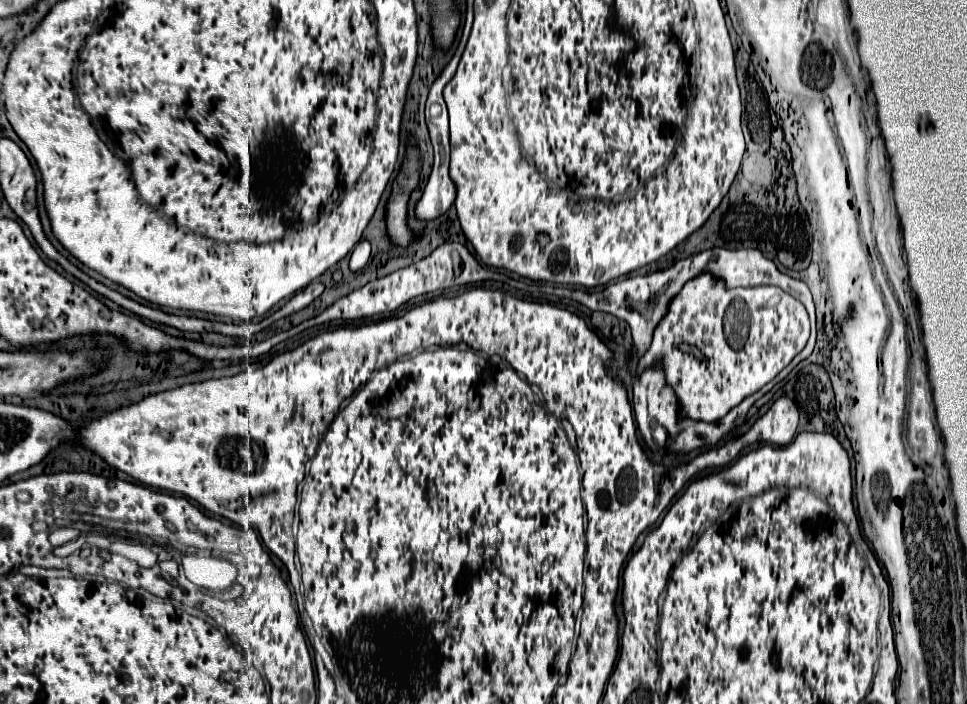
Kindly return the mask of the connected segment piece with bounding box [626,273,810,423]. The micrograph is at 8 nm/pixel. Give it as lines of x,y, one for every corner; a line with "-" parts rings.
702,273
690,279
684,289
672,297
666,315
654,329
654,337
646,353
638,359
626,359
632,377
640,377
650,367
662,367
666,385
678,395
678,419
692,419
704,423
720,421
730,409
740,405
746,397
770,383
806,345
810,335
810,321
804,305
778,287
750,287
732,289
712,273

